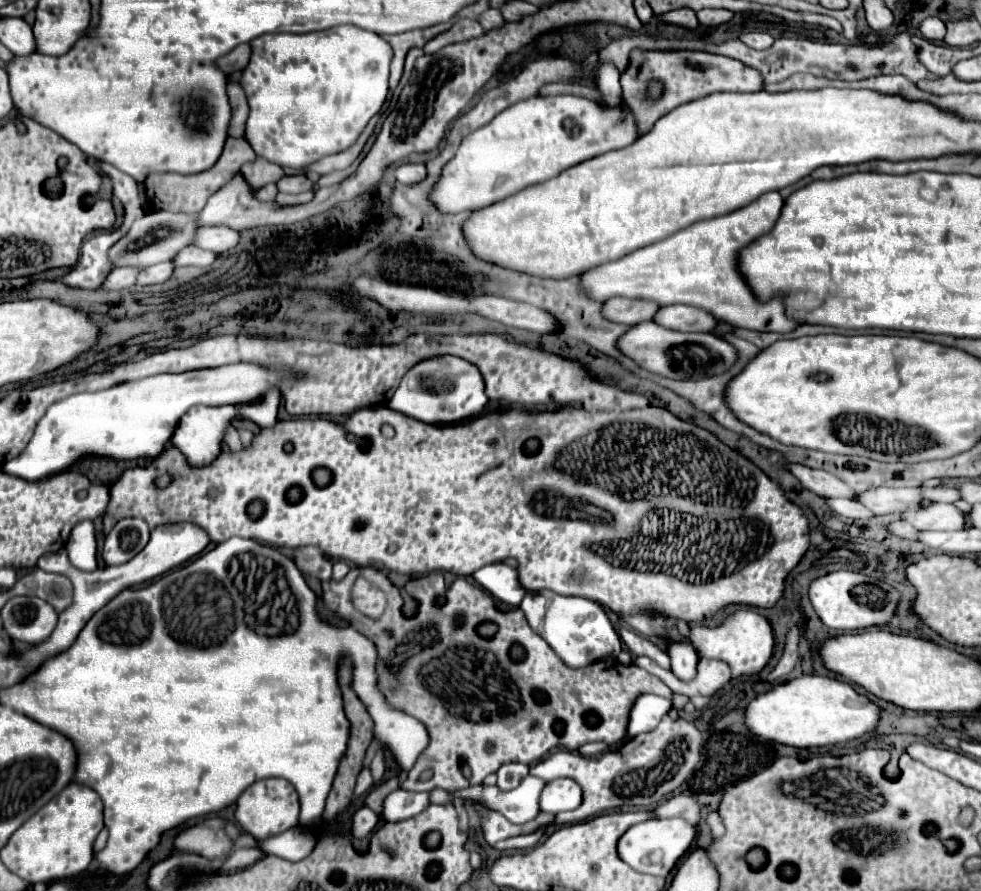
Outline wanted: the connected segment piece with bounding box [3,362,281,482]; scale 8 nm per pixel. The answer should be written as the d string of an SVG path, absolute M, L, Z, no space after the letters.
M241 362L181 374L159 374L99 392L73 394L71 398L59 400L47 408L23 454L7 462L3 472L29 482L37 482L49 474L65 470L87 454L111 456L117 460L133 460L143 456L155 458L163 452L179 418L191 406L245 404L263 396L267 386L277 386L279 378L281 372L277 370Z

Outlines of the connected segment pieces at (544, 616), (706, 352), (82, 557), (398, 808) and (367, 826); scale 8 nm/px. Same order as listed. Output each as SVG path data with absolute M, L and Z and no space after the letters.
M549 590L527 592L521 606L529 626L553 648L565 666L579 670L601 658L617 658L621 652L621 640L613 630L607 614L599 604L587 598L561 596Z
M639 322L631 330L627 330L619 340L617 348L623 356L631 358L637 366L645 368L651 374L683 380L683 378L707 378L711 374L721 374L733 366L737 360L737 352L725 340L715 334L697 334L697 332L675 332L655 322Z
M83 520L73 526L69 542L67 542L69 562L79 570L95 570L97 568L97 542L95 528L91 520Z
M399 788L385 798L381 817L386 822L409 819L417 816L417 812L421 814L429 804L431 804L429 792L405 792L405 790Z
M363 806L355 812L353 816L353 826L351 826L351 834L355 838L365 838L371 834L371 830L377 826L379 822L379 814L375 814L371 808Z

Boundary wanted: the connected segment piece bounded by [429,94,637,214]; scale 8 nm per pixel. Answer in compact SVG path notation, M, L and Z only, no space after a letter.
M561 94L561 96L533 96L527 100L521 100L509 108L505 108L501 114L497 114L491 122L481 126L479 130L467 134L451 162L447 162L441 170L439 180L435 182L429 202L441 212L441 214L459 214L477 210L483 206L489 206L493 202L499 202L517 190L523 190L531 184L545 182L553 178L555 174L567 170L569 166L575 166L587 158L605 154L609 150L617 150L623 146L629 146L635 140L635 120L631 118L629 106L623 104L617 108L603 108L595 100L587 100L573 94Z

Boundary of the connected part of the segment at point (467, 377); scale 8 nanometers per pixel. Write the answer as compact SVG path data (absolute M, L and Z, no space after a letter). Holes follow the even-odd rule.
M441 356L427 362L421 362L413 366L403 382L399 384L397 392L393 394L393 410L407 414L415 420L421 420L425 424L451 424L451 422L467 422L471 418L477 418L485 406L487 396L483 392L483 378L479 370L455 356ZM441 378L443 378L443 392L441 392Z

